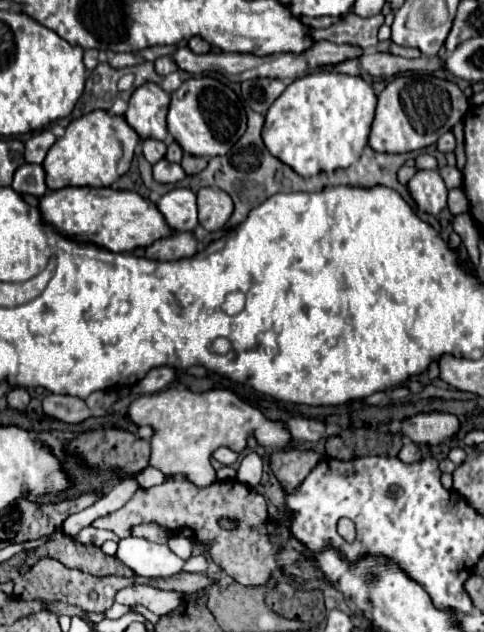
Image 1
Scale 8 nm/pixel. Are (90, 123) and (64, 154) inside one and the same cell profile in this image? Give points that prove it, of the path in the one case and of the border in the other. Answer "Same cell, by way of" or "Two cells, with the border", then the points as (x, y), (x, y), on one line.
Same cell, by way of (73, 134)

